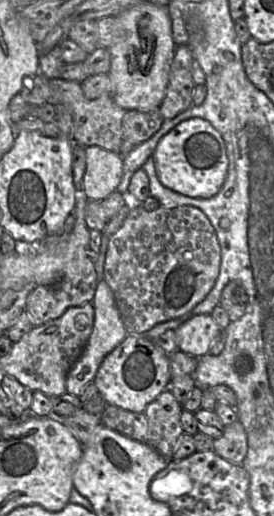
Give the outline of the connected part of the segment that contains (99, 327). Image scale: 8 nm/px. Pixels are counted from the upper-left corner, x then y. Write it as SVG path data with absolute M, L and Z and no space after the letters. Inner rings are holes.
M104 279L98 282L92 303L94 307L92 333L81 356L74 363L66 378L66 392L78 398L87 384L94 380L105 357L119 346L127 336L126 328L116 306L114 294Z

